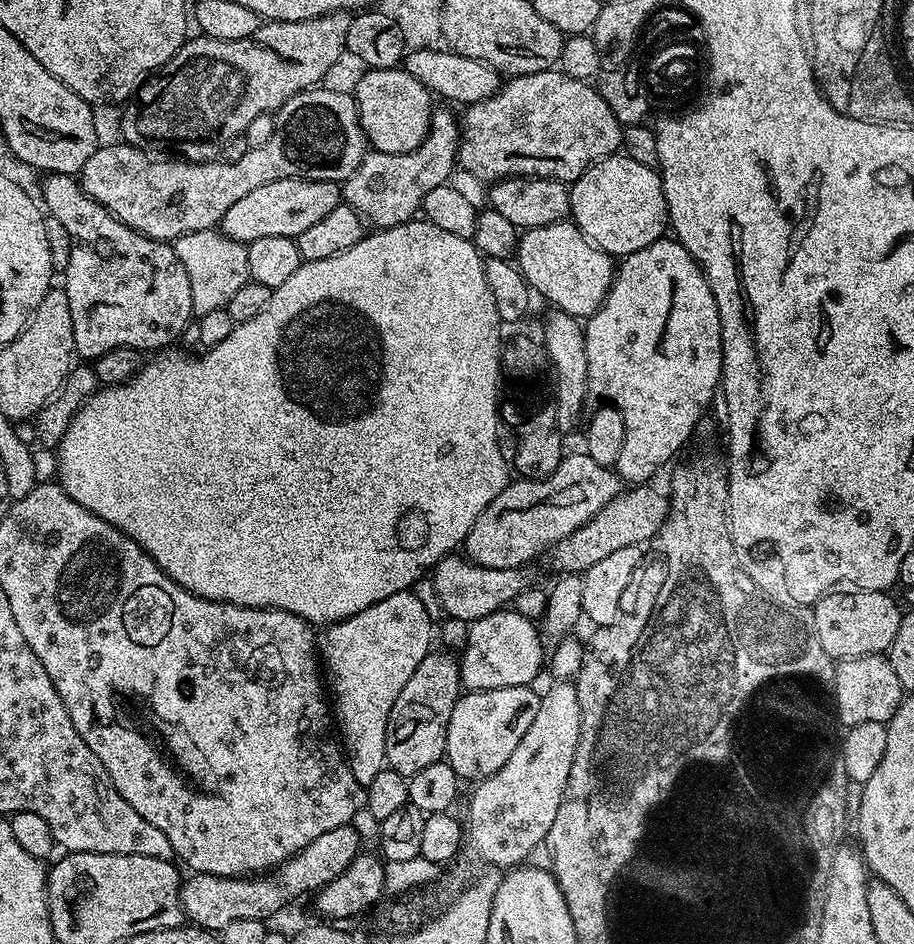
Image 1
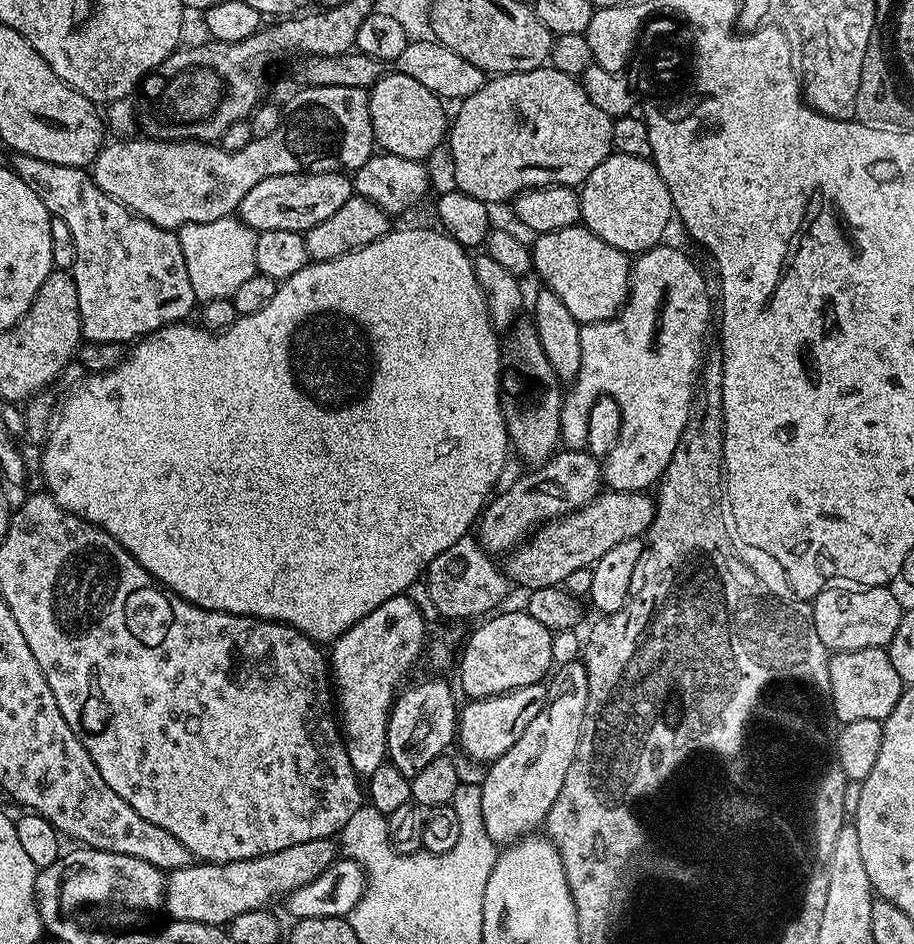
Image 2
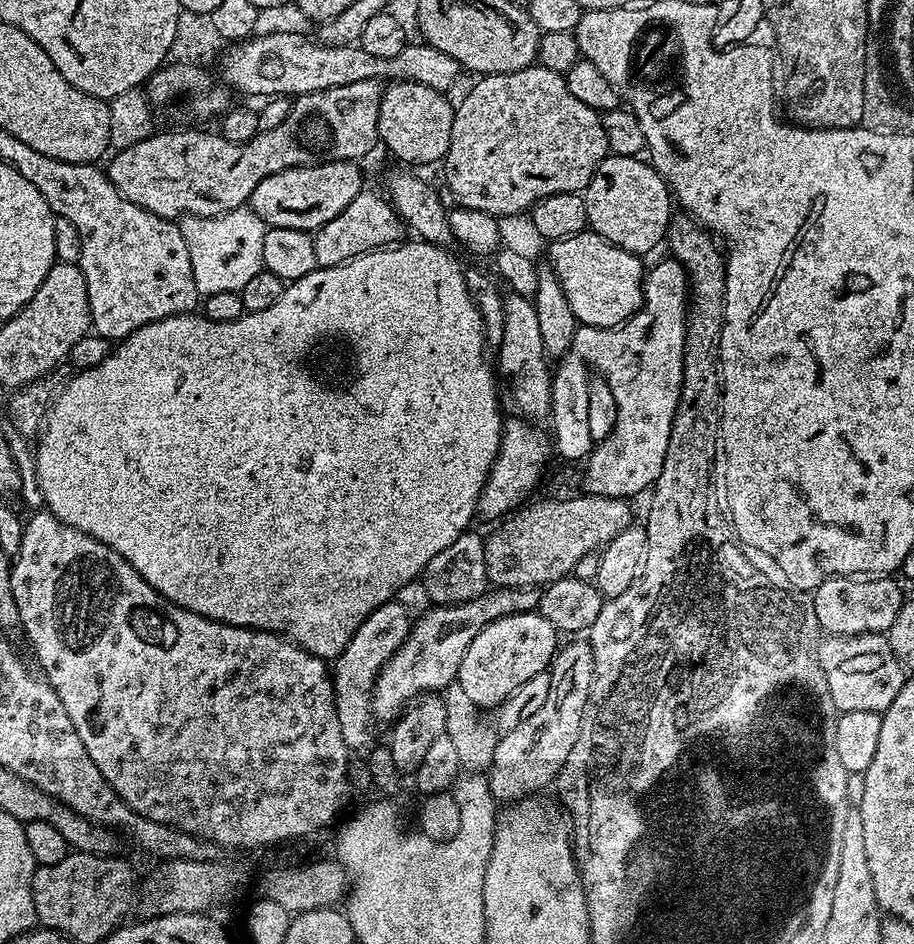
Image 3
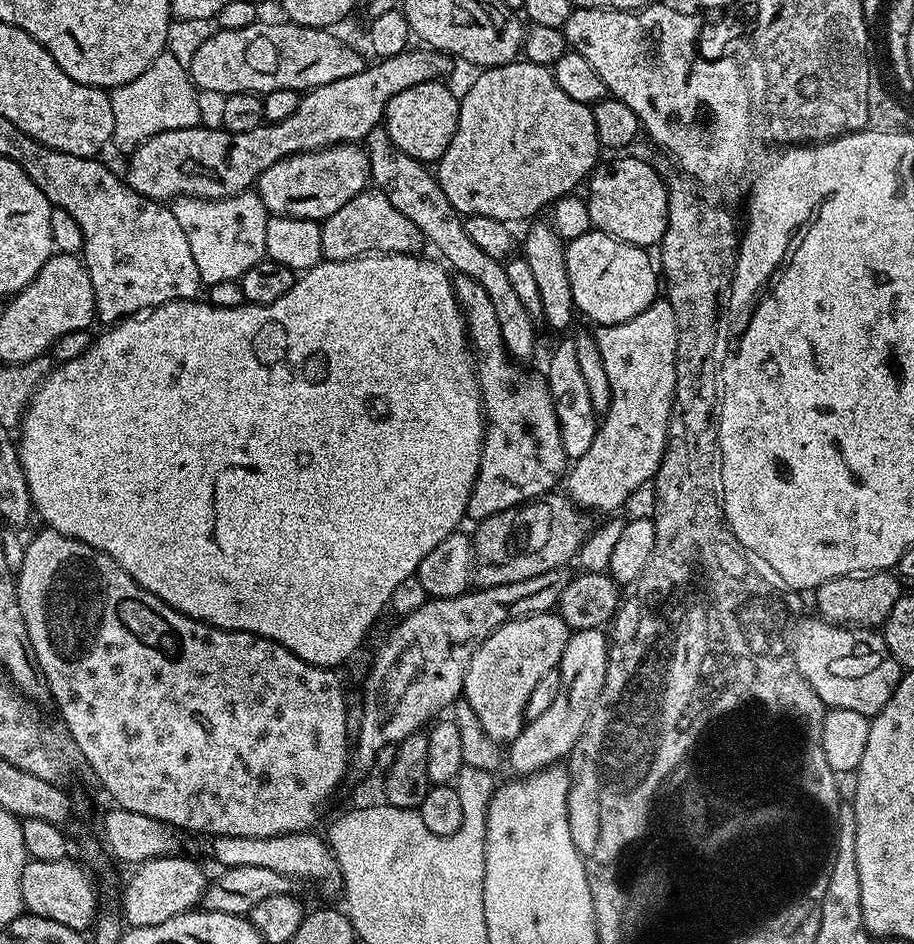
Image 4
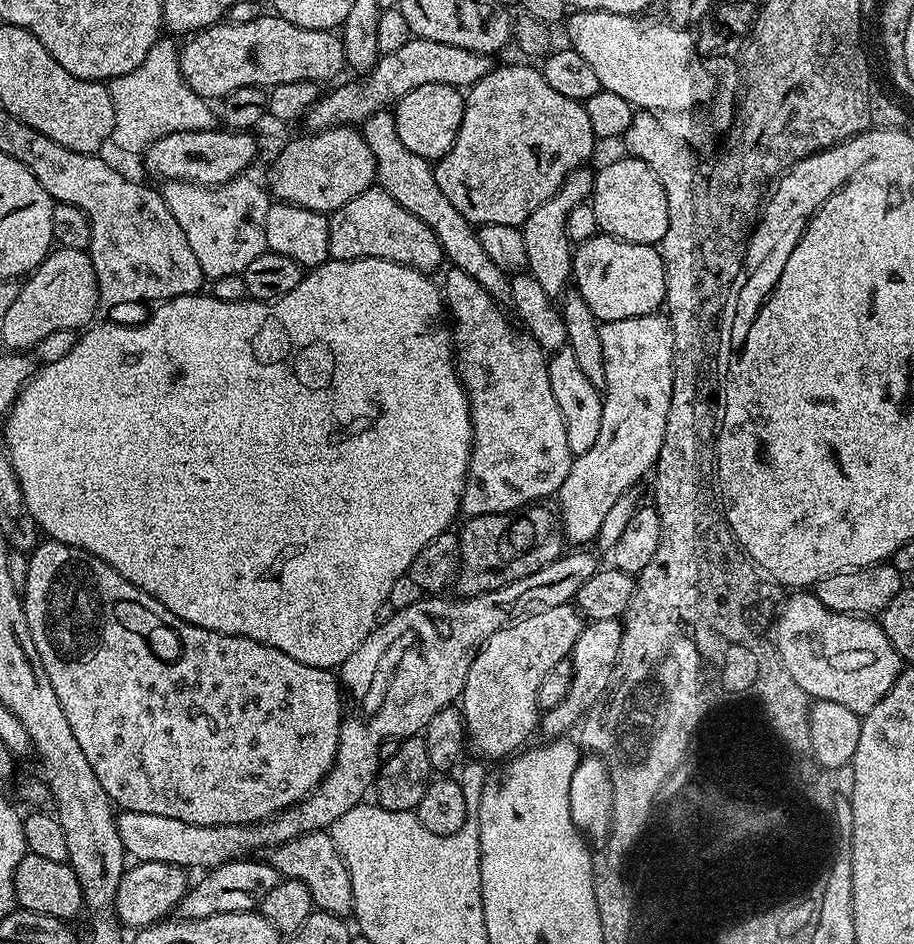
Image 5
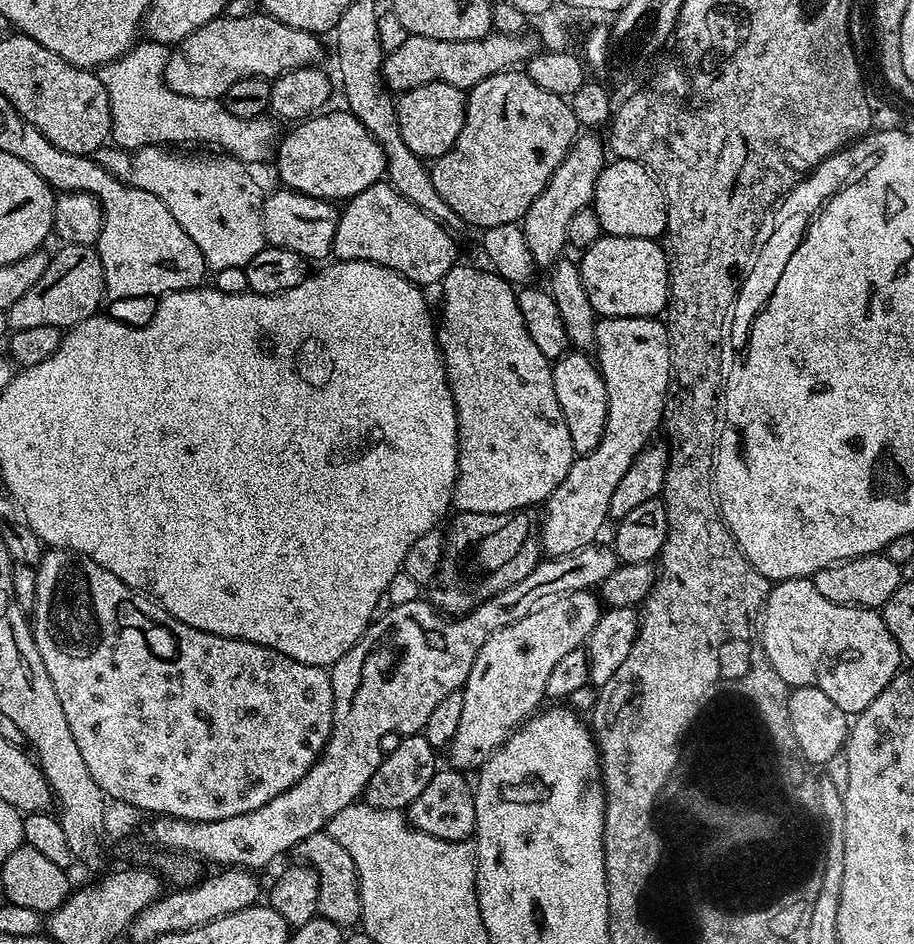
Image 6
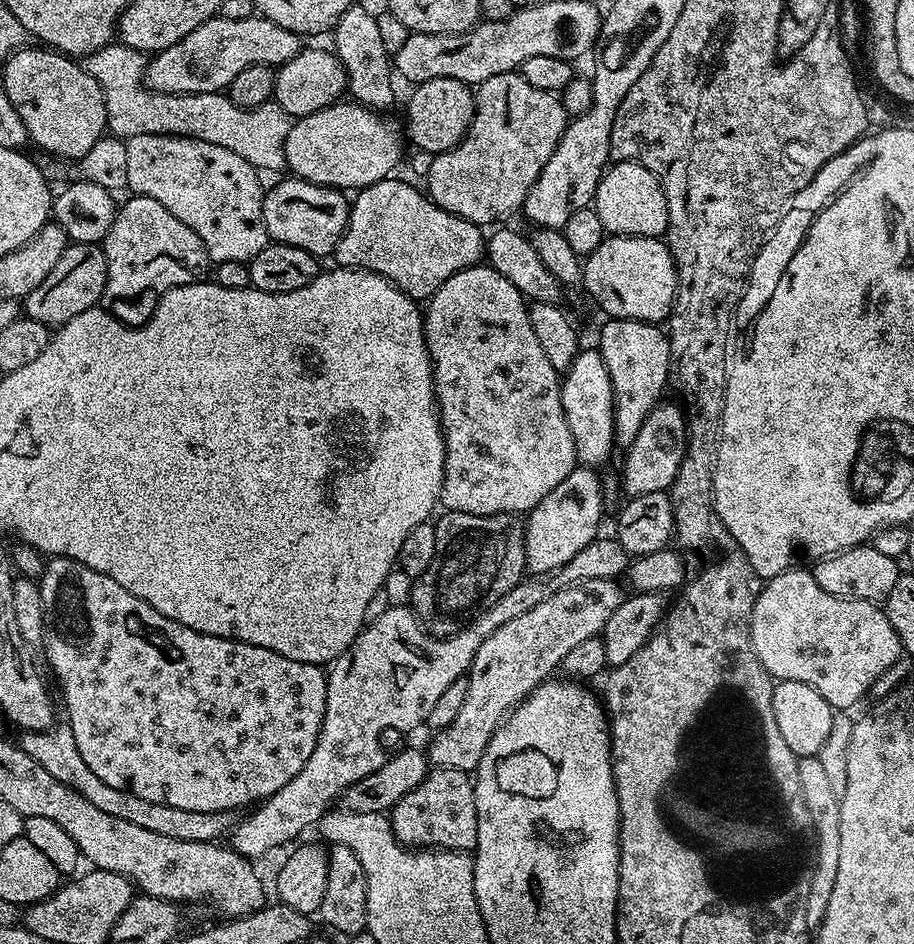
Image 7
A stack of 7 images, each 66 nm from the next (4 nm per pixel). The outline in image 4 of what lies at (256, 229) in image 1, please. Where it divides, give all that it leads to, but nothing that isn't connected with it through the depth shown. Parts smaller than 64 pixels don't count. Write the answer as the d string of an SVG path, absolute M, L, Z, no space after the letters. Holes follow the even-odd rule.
M345 142L317 152L299 152L284 156L256 181L255 191L273 216L289 216L322 222L334 210L342 210L350 198L370 184L370 162L367 151L359 143Z

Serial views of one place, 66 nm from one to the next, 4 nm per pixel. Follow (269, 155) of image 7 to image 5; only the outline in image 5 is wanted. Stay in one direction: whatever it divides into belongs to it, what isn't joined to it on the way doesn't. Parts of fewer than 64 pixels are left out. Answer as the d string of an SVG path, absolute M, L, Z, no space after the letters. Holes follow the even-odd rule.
M160 37L134 70L107 85L114 107L114 130L109 141L122 152L138 156L158 138L174 133L211 131L215 125L216 115L211 105L186 86L181 74L179 45L170 39Z

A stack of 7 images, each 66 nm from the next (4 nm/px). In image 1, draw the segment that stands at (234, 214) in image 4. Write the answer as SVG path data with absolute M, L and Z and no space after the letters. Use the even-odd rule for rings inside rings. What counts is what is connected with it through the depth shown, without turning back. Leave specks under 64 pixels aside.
M207 228L180 236L174 241L174 247L178 262L186 266L186 278L190 278L190 302L197 317L219 308L227 309L235 292L249 283L248 245L232 240L219 230Z

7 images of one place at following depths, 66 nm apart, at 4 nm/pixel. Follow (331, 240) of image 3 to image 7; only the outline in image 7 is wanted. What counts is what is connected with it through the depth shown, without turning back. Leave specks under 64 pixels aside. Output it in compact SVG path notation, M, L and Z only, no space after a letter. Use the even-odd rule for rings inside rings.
M379 180L355 193L348 225L338 242L334 260L342 268L362 268L384 276L409 298L427 301L458 270L473 268L486 256L481 225L458 218L429 200L404 180Z

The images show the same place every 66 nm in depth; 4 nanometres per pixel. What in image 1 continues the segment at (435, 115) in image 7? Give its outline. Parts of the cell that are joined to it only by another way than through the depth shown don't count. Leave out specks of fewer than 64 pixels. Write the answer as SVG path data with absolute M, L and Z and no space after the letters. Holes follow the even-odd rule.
M400 66L368 68L365 73L357 82L356 88L354 87L365 141L375 151L386 154L406 154L422 146L432 121L433 93L429 92L426 86L422 86L418 78L414 78Z

